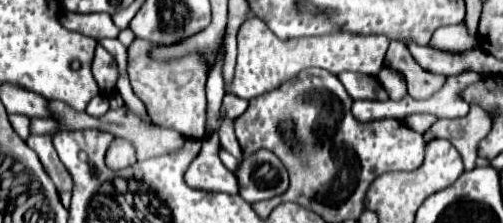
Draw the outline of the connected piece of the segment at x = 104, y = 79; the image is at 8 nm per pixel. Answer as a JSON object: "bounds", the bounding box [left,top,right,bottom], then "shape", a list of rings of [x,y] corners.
{"bounds":[92,45,118,97],"shape":[[[102,45],[96,47],[96,55],[92,61],[92,73],[94,73],[94,79],[96,79],[102,95],[108,97],[110,93],[116,91],[116,79],[118,79],[116,61]]]}

